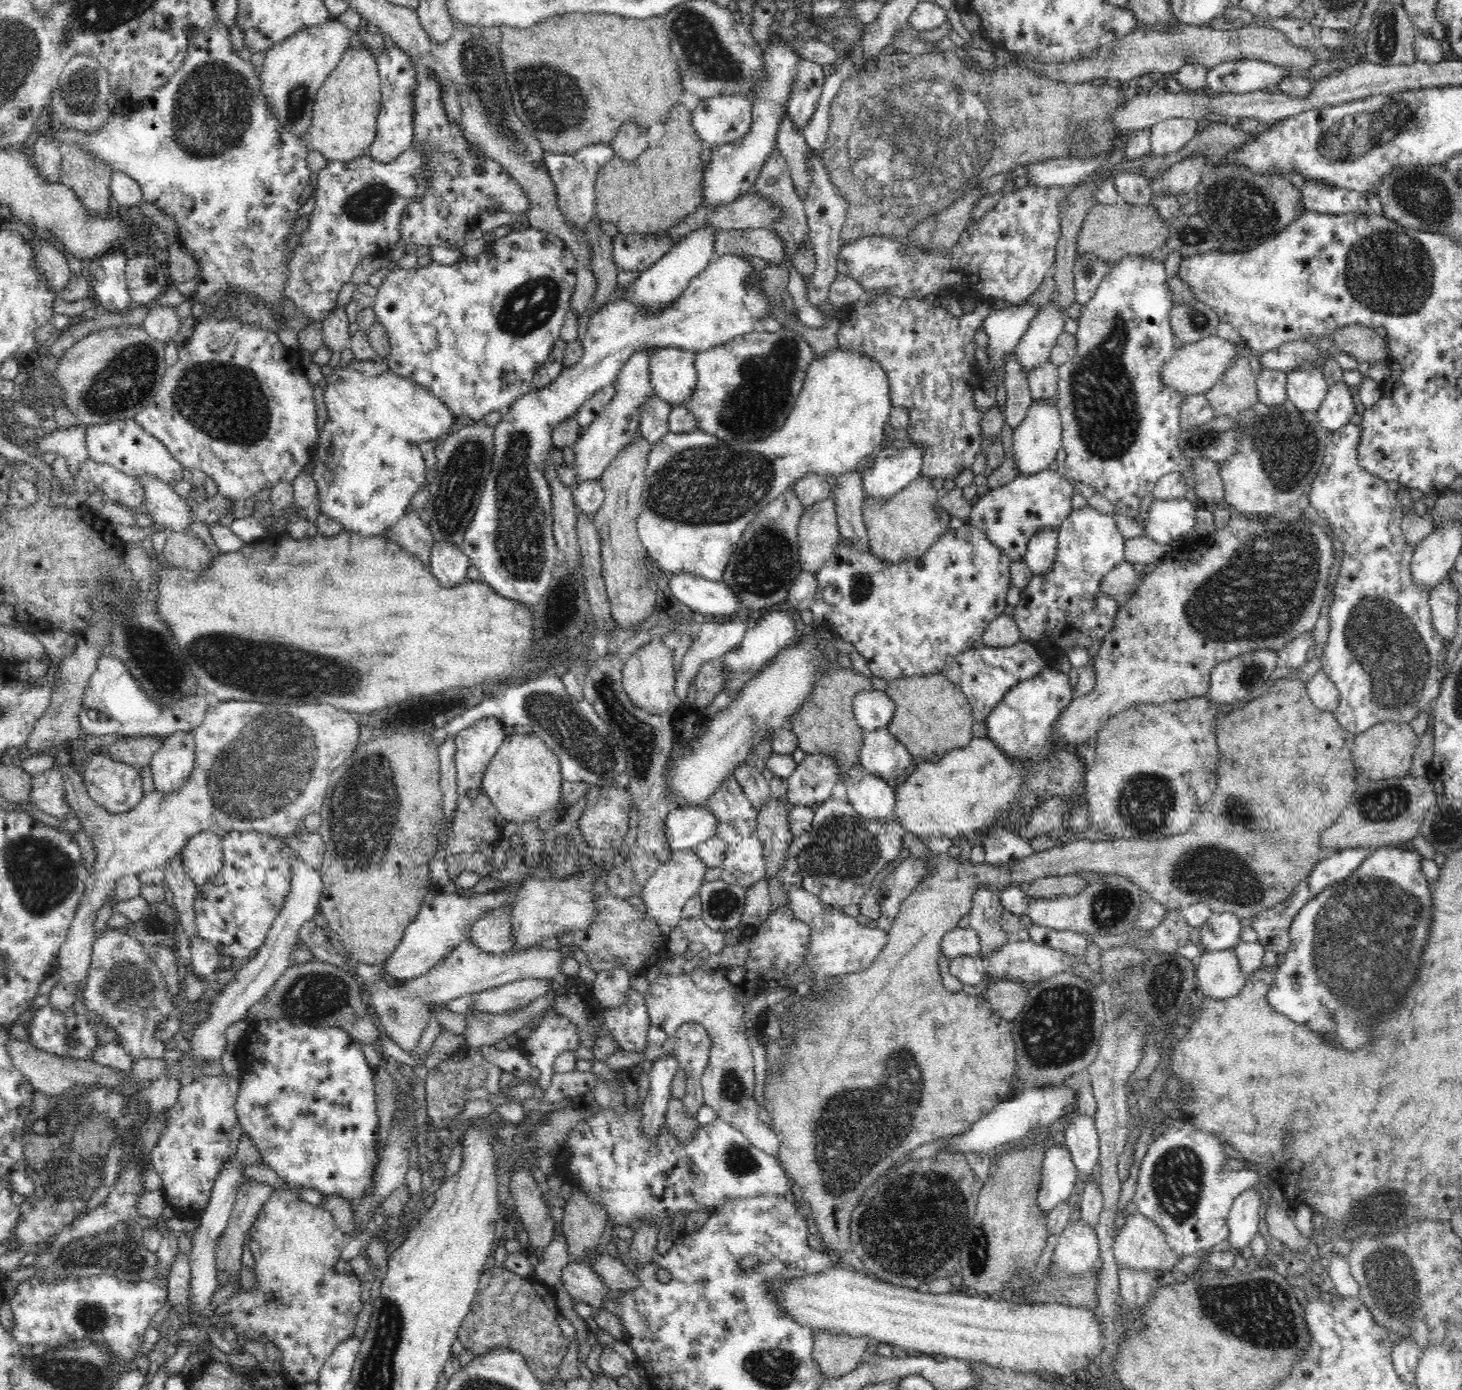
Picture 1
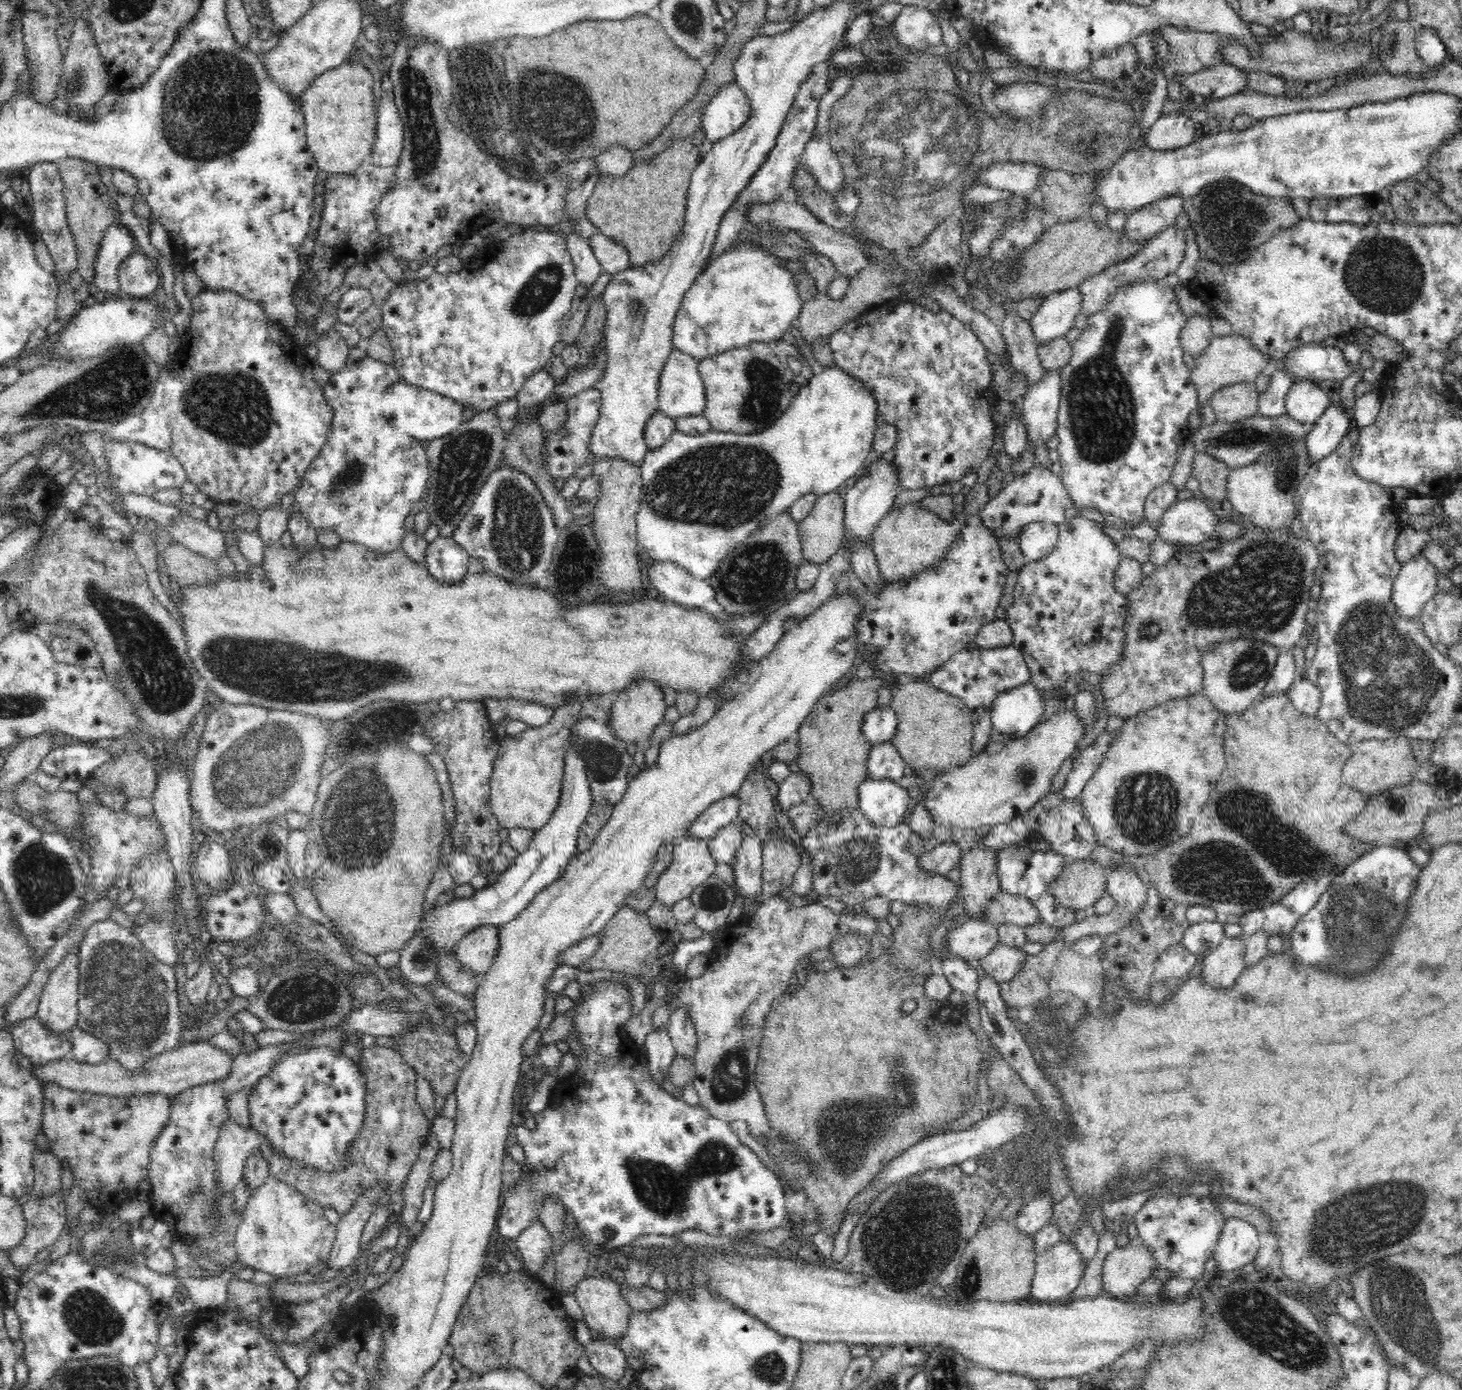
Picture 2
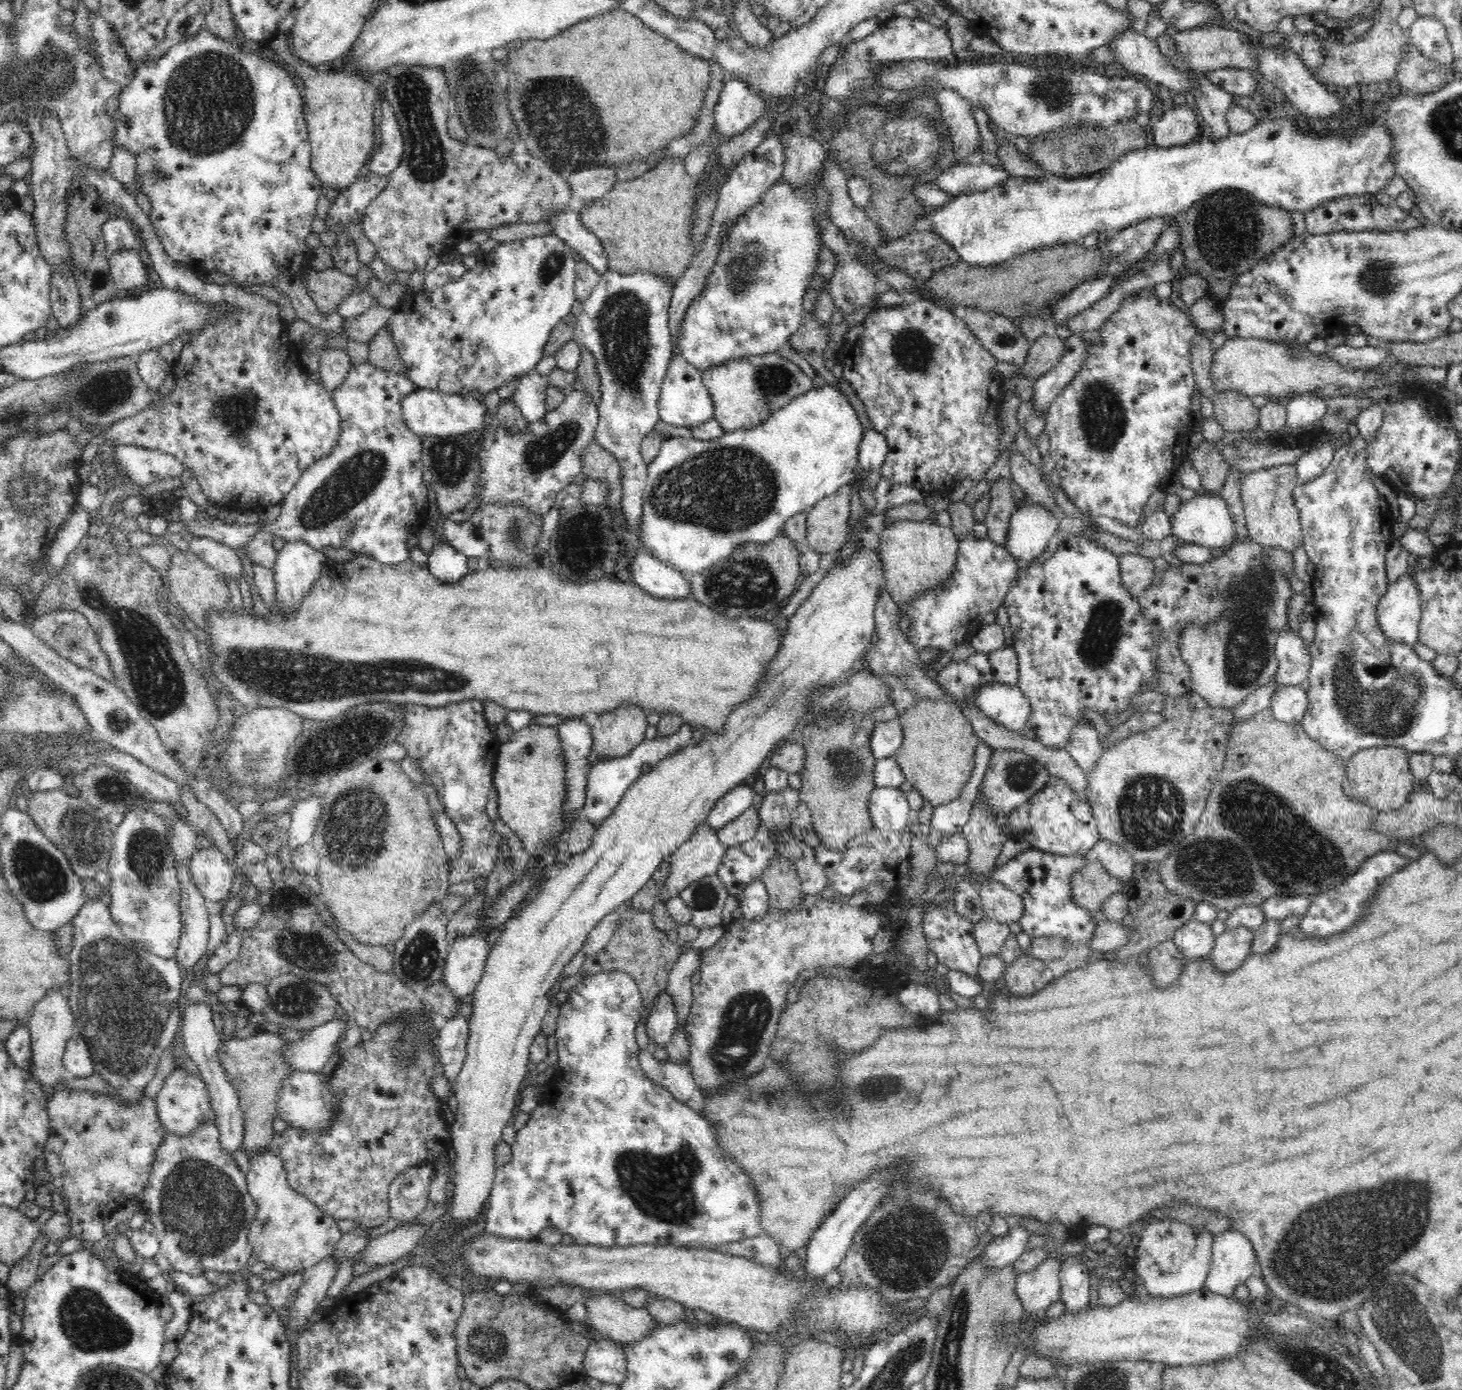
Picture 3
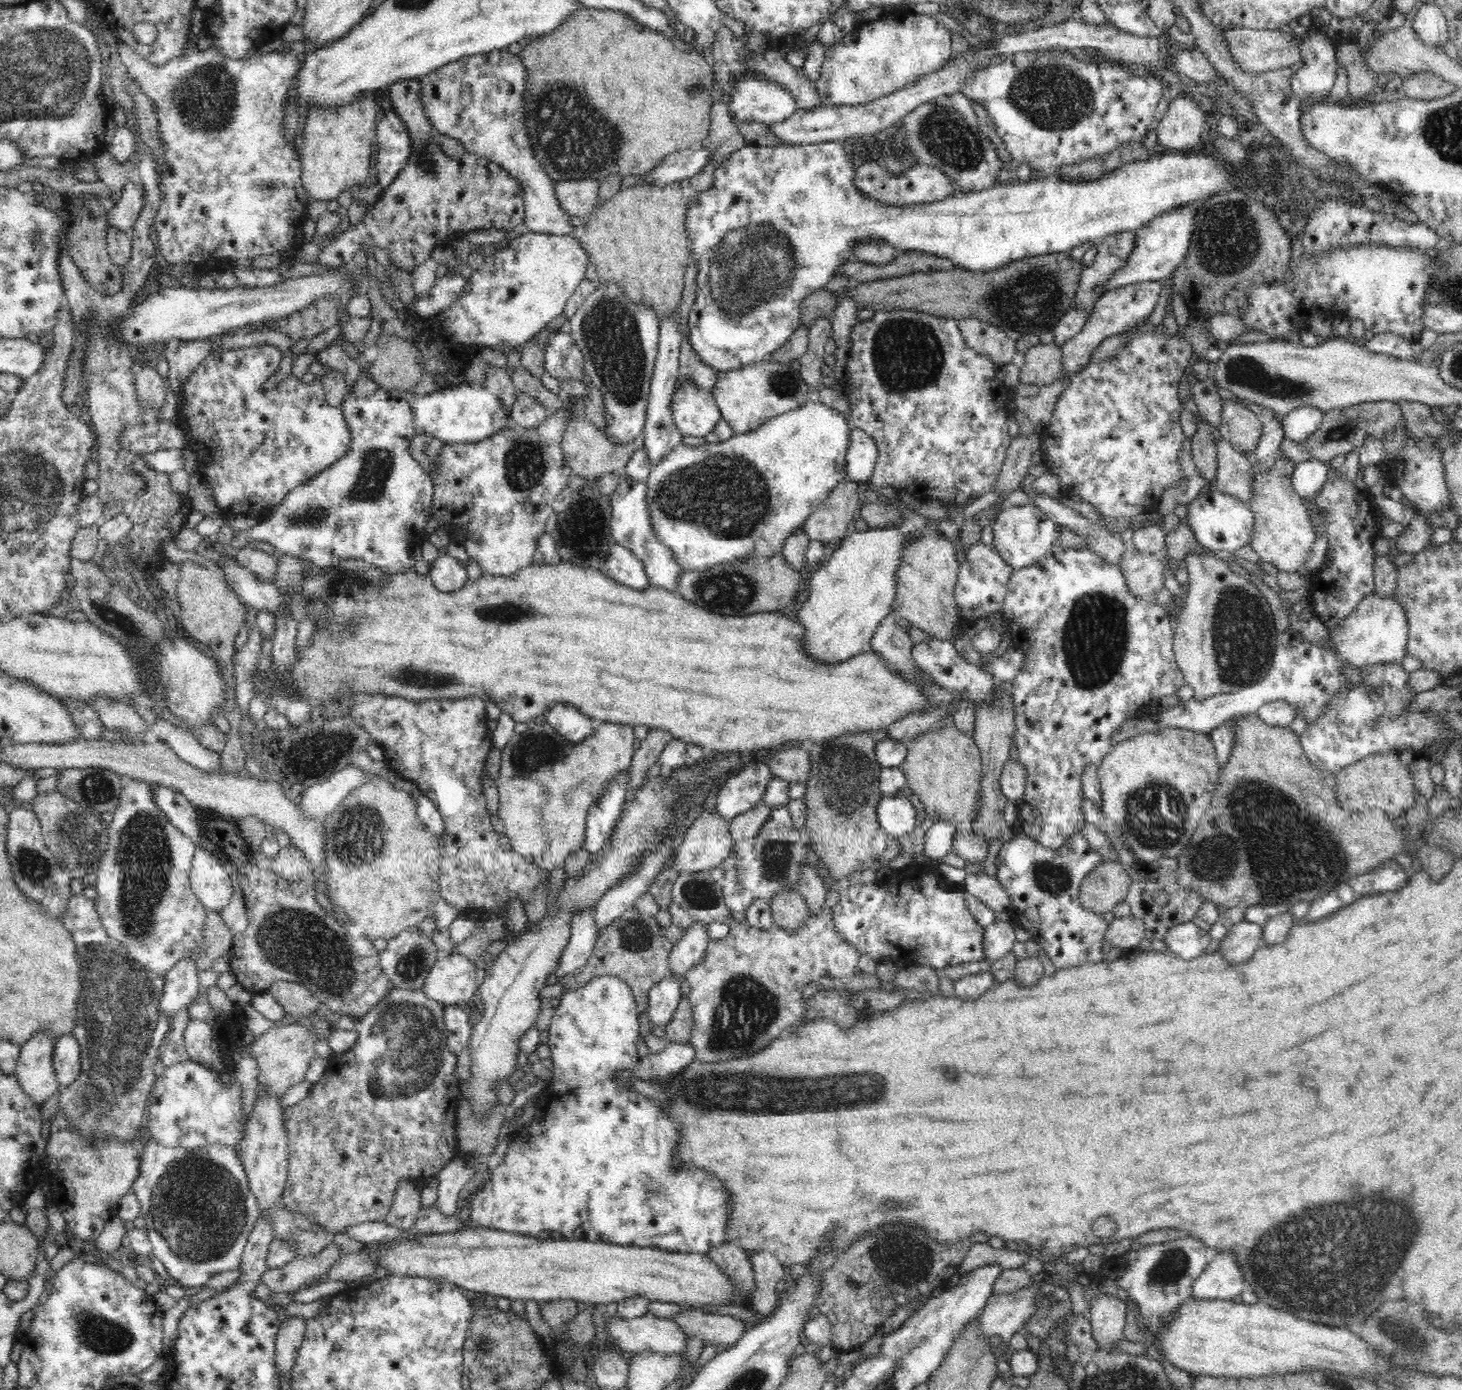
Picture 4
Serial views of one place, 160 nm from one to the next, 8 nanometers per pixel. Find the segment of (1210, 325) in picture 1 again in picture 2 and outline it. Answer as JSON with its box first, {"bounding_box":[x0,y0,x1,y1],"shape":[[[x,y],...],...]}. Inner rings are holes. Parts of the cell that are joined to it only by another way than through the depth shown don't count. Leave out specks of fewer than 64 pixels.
{"bounding_box":[1180,316,1212,358],"shape":[[[1194,316],[1186,320],[1186,326],[1180,332],[1180,342],[1183,352],[1196,358],[1204,352],[1206,346],[1212,340],[1212,329],[1210,326],[1210,316]]]}

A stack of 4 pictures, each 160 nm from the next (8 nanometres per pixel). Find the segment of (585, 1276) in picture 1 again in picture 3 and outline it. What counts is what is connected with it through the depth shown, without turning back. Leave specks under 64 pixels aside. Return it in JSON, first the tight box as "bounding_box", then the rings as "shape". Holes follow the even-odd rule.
{"bounding_box":[584,1293,658,1346],"shape":[[[591,1293],[590,1297],[584,1298],[584,1303],[587,1310],[586,1324],[594,1327],[599,1337],[608,1338],[621,1346],[636,1344],[642,1338],[650,1336],[658,1328],[658,1325],[656,1325],[657,1320],[648,1313],[648,1310],[644,1309],[644,1307],[632,1308],[617,1293]]]}

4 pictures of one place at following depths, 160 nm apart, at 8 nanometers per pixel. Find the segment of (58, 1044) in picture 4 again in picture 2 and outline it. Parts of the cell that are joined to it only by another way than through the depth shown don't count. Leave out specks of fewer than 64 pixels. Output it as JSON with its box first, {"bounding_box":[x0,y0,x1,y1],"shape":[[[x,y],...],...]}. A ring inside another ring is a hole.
{"bounding_box":[70,1028,109,1064],"shape":[[[72,1028],[70,1033],[72,1043],[70,1058],[86,1064],[101,1063],[109,1058],[109,1048],[103,1040],[84,1032],[81,1028]]]}

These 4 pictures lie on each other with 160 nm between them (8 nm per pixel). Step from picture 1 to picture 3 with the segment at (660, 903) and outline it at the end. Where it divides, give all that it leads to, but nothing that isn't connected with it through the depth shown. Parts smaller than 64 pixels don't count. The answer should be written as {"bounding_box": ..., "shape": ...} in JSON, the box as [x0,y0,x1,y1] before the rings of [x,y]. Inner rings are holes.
{"bounding_box":[659,821,727,902],"shape":[[[706,821],[700,823],[688,838],[673,853],[671,853],[671,869],[666,884],[660,888],[659,898],[666,902],[668,899],[679,896],[679,892],[691,882],[700,880],[705,876],[717,874],[717,868],[724,858],[727,848],[718,838],[717,830],[714,830]]]}

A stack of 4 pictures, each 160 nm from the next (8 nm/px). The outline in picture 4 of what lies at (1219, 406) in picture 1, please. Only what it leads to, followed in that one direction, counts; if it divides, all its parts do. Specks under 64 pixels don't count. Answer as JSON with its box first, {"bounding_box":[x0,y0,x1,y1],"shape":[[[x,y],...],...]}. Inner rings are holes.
{"bounding_box":[1219,399,1263,455],"shape":[[[1232,399],[1223,401],[1219,431],[1242,455],[1252,454],[1257,448],[1263,425],[1258,416],[1241,403]]]}

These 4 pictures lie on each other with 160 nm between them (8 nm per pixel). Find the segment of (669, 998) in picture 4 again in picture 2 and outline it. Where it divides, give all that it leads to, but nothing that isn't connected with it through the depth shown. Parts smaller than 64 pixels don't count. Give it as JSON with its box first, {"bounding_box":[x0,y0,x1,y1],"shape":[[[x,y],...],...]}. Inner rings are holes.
{"bounding_box":[644,1025,677,1087],"shape":[[[667,1025],[653,1029],[647,1035],[644,1049],[652,1081],[656,1081],[662,1087],[670,1065],[677,1055],[676,1047],[669,1037]]]}

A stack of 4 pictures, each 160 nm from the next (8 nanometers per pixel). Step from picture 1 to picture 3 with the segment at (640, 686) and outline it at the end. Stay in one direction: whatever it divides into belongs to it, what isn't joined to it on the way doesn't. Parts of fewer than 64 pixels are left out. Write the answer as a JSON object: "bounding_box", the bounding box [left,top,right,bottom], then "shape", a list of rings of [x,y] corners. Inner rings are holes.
{"bounding_box":[589,706,648,764],"shape":[[[624,706],[615,712],[591,719],[593,743],[589,764],[602,758],[614,758],[630,754],[642,743],[648,728],[647,716],[640,706]]]}

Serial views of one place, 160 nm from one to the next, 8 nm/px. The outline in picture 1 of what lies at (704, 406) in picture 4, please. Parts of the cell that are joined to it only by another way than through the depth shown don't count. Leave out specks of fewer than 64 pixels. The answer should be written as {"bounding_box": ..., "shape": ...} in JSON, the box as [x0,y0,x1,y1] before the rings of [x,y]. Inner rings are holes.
{"bounding_box":[650,347,697,406],"shape":[[[662,347],[650,358],[650,383],[655,394],[670,405],[680,406],[696,390],[697,372],[692,350]]]}

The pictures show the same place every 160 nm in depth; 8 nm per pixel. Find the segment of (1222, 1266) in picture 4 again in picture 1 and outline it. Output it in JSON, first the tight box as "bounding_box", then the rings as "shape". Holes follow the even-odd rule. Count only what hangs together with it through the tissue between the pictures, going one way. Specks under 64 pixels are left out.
{"bounding_box":[1227,1187,1264,1251],"shape":[[[1253,1187],[1236,1198],[1227,1216],[1229,1228],[1227,1241],[1230,1250],[1240,1251],[1254,1240],[1254,1236],[1258,1234],[1262,1203],[1264,1203],[1263,1194]]]}

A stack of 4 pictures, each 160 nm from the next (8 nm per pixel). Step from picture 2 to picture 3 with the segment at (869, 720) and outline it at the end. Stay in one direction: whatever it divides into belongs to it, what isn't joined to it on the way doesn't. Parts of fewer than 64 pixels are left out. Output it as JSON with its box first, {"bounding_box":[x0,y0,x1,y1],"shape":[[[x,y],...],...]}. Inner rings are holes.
{"bounding_box":[870,718,903,760],"shape":[[[898,718],[877,724],[870,738],[875,760],[895,756],[903,742],[903,729]]]}

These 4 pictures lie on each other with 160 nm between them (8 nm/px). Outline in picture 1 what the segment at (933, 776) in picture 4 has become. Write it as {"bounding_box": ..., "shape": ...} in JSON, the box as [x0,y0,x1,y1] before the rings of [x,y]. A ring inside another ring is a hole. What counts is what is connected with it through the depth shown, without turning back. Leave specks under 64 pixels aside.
{"bounding_box":[886,674,974,759],"shape":[[[932,674],[924,677],[901,677],[888,681],[886,693],[896,703],[896,711],[891,724],[887,727],[914,758],[939,759],[951,750],[966,748],[974,738],[972,733],[973,711],[967,697],[960,691],[958,685],[950,683],[944,675]]]}

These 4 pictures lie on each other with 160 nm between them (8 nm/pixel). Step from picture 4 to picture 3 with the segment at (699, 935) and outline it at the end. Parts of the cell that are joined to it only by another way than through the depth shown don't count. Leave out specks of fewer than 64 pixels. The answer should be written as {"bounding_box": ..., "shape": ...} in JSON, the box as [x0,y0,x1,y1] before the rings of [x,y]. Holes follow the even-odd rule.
{"bounding_box":[667,949,701,1027],"shape":[[[686,949],[682,951],[671,966],[668,975],[667,992],[672,995],[674,1005],[676,1005],[676,1016],[678,1017],[678,1027],[687,1024],[687,1016],[693,1001],[693,984],[690,981],[692,974],[699,969],[701,965],[701,953],[698,949]]]}

